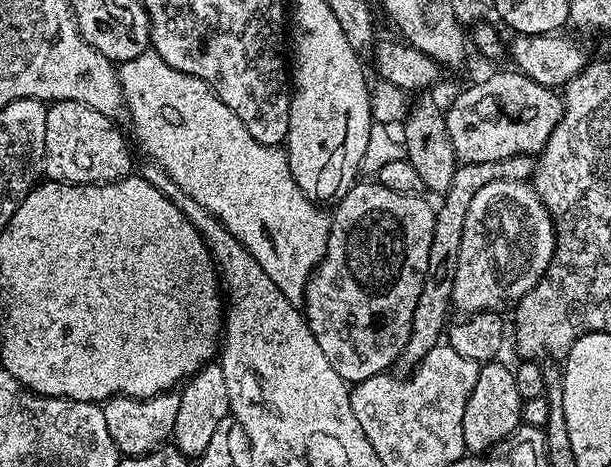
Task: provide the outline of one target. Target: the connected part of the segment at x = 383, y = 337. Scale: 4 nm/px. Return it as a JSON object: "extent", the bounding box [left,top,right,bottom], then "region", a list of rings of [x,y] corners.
{"extent":[304,181,435,385],"region":[[[376,181],[362,182],[355,182],[333,208],[326,252],[318,270],[310,276],[304,300],[306,324],[312,329],[320,350],[328,357],[332,369],[350,385],[389,372],[397,364],[404,345],[408,345],[412,317],[428,273],[435,212],[432,203],[430,207],[421,194],[396,193]]]}

